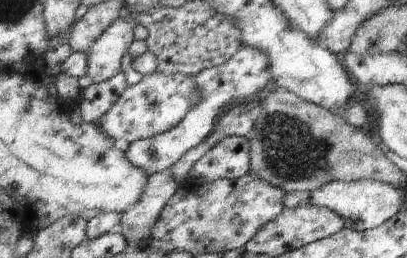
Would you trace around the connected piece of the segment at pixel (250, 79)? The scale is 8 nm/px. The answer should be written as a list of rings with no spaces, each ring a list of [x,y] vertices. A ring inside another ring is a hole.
[[[243,45],[224,65],[208,68],[195,76],[196,83],[203,93],[201,101],[189,110],[175,128],[126,146],[126,153],[132,165],[147,171],[149,176],[170,170],[183,155],[199,146],[216,129],[216,121],[220,113],[226,110],[226,105],[230,105],[234,99],[256,95],[272,79],[271,57],[268,52],[262,48]]]

